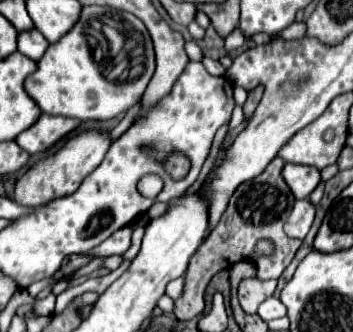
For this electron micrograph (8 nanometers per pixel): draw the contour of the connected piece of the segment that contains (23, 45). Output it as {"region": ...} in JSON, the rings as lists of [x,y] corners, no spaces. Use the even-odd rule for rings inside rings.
{"region":[[[28,30],[18,34],[18,52],[32,60],[40,60],[44,56],[44,50],[48,48],[48,40],[38,32],[38,30]]]}

